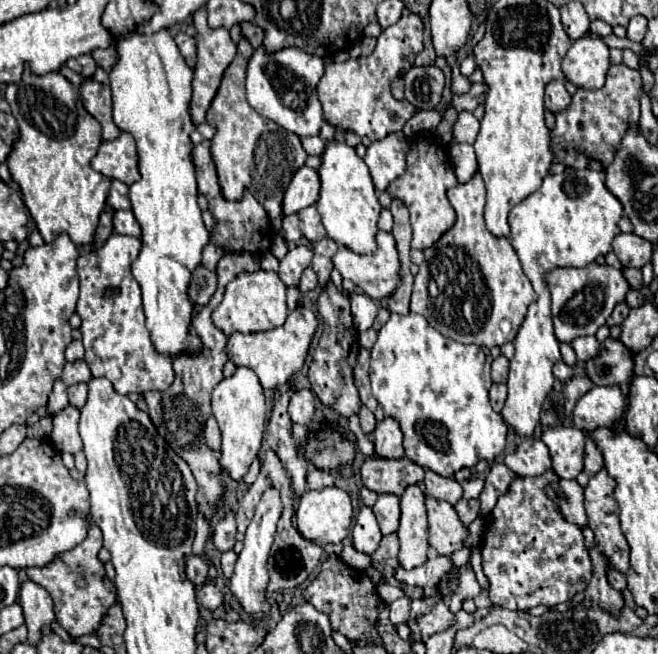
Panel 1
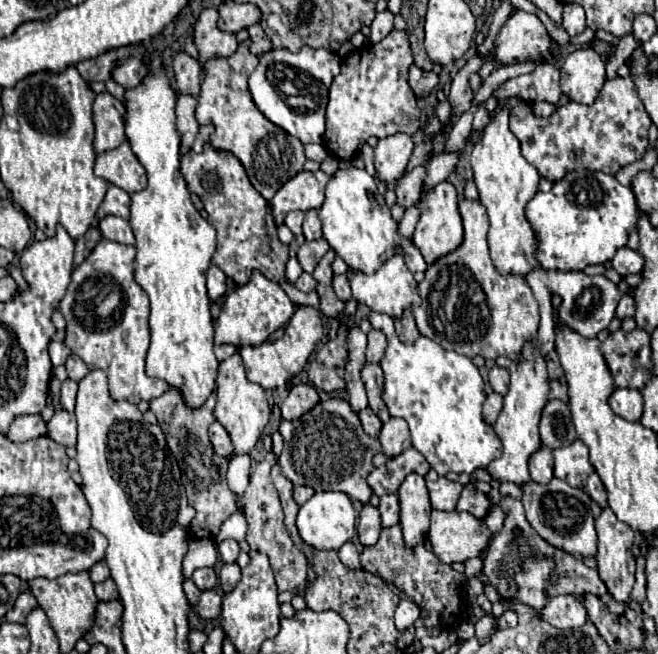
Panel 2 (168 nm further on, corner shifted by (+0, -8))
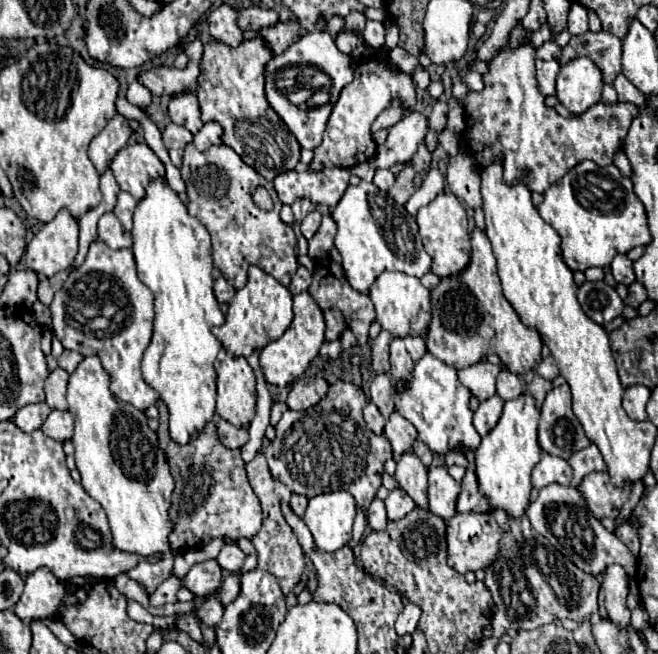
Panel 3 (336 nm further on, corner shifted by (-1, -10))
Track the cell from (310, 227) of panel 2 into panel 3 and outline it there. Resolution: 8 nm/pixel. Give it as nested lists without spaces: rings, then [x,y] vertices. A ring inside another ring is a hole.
[[[314,210],[314,212],[310,212],[304,220],[302,220],[302,224],[300,224],[300,228],[302,228],[302,234],[310,240],[312,236],[314,236],[314,232],[318,230],[318,226],[320,226],[320,220],[322,220],[322,212],[320,210]]]

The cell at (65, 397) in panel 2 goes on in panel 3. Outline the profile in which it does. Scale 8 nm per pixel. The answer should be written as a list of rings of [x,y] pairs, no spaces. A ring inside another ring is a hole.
[[[56,368],[48,374],[48,378],[44,382],[44,394],[46,394],[46,402],[48,402],[50,408],[68,410],[66,384],[68,384],[68,372],[66,370]]]

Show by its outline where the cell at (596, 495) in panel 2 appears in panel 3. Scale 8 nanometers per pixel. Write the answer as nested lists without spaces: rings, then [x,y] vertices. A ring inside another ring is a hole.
[[[590,472],[588,476],[582,478],[582,482],[576,488],[582,492],[586,506],[598,520],[602,520],[602,518],[616,520],[624,502],[628,500],[632,482],[614,486],[610,482],[608,472]]]

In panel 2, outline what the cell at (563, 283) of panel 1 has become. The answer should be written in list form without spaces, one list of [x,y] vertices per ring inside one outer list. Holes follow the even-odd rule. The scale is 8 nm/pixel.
[[[531,270],[525,276],[525,280],[531,286],[531,290],[539,302],[539,310],[541,310],[541,324],[539,324],[535,344],[539,348],[539,352],[543,352],[543,356],[555,350],[555,326],[567,326],[585,338],[593,338],[609,326],[609,322],[615,316],[615,308],[623,296],[619,292],[617,284],[613,284],[609,278],[587,276],[585,272]],[[553,296],[557,296],[561,300],[559,306],[553,306]]]

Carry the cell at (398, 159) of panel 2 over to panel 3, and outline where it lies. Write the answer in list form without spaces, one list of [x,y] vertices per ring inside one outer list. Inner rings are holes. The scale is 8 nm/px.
[[[410,110],[400,122],[388,130],[388,138],[376,150],[374,166],[390,168],[396,162],[410,162],[418,150],[418,144],[428,132],[428,120],[422,112]]]

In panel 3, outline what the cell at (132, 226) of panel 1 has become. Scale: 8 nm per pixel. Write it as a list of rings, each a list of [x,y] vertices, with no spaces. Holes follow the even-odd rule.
[[[106,212],[98,220],[98,240],[106,242],[112,250],[132,248],[132,236],[130,236],[130,232],[126,232],[122,228],[120,220],[112,212]]]

